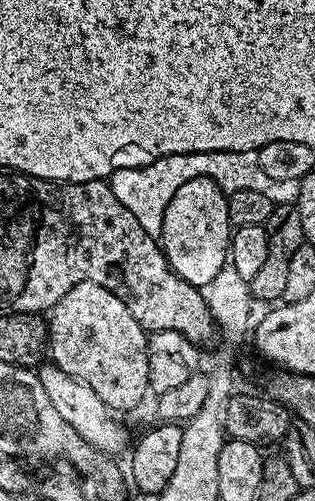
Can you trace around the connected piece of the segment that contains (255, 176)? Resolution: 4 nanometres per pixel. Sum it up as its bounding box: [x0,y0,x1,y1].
[108,151,299,238]

